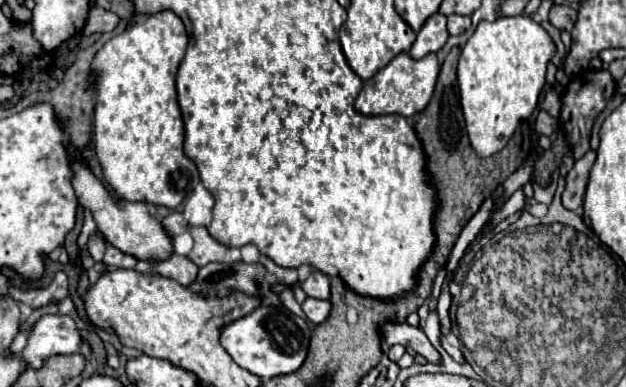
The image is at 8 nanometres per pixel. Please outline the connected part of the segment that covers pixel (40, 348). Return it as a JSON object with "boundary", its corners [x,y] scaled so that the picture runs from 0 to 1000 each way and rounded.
{"boundary":[[[70,811],[54,837],[54,853],[51,853],[48,873],[45,873],[45,894],[35,904],[35,925],[45,935],[45,946],[64,951],[70,941],[70,930],[80,925],[80,920],[125,910],[128,904],[128,889],[131,889],[128,853],[125,853],[121,832],[112,817],[102,817],[102,811]]]}

